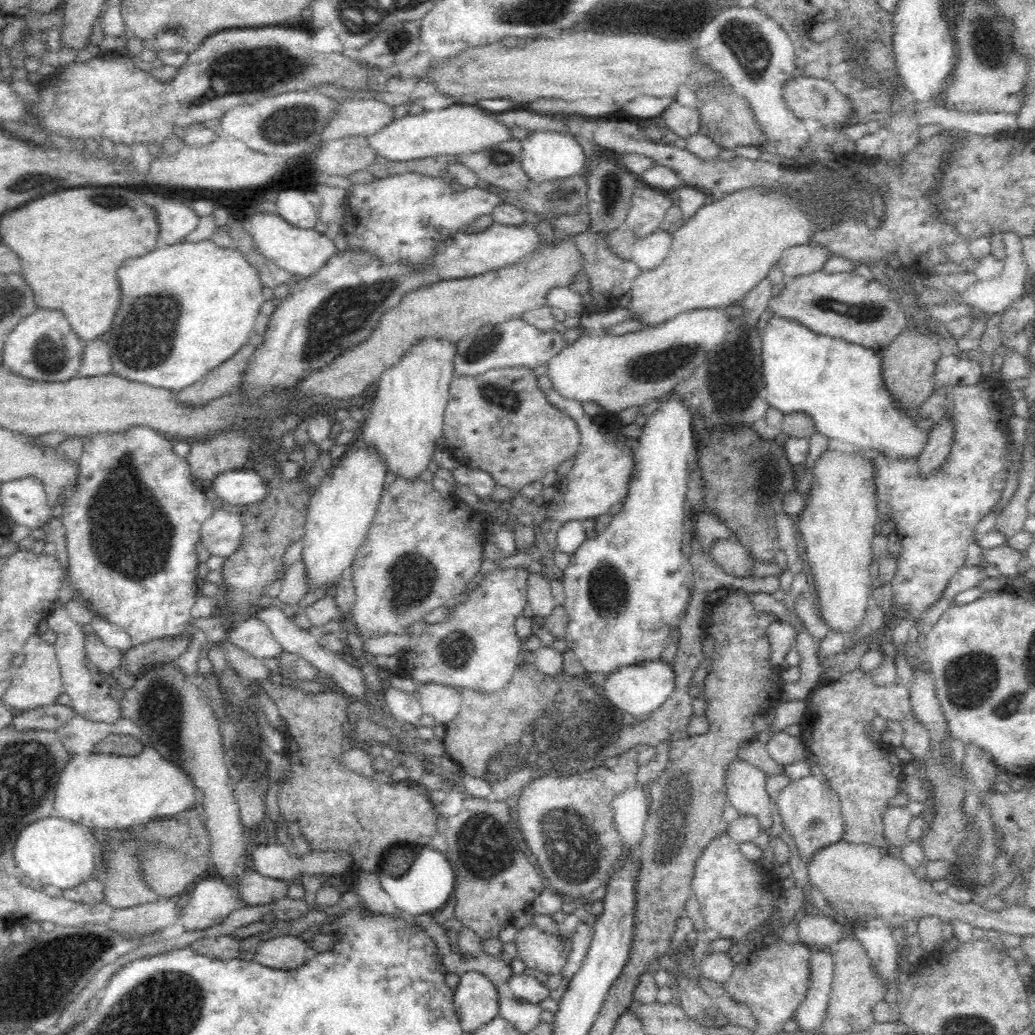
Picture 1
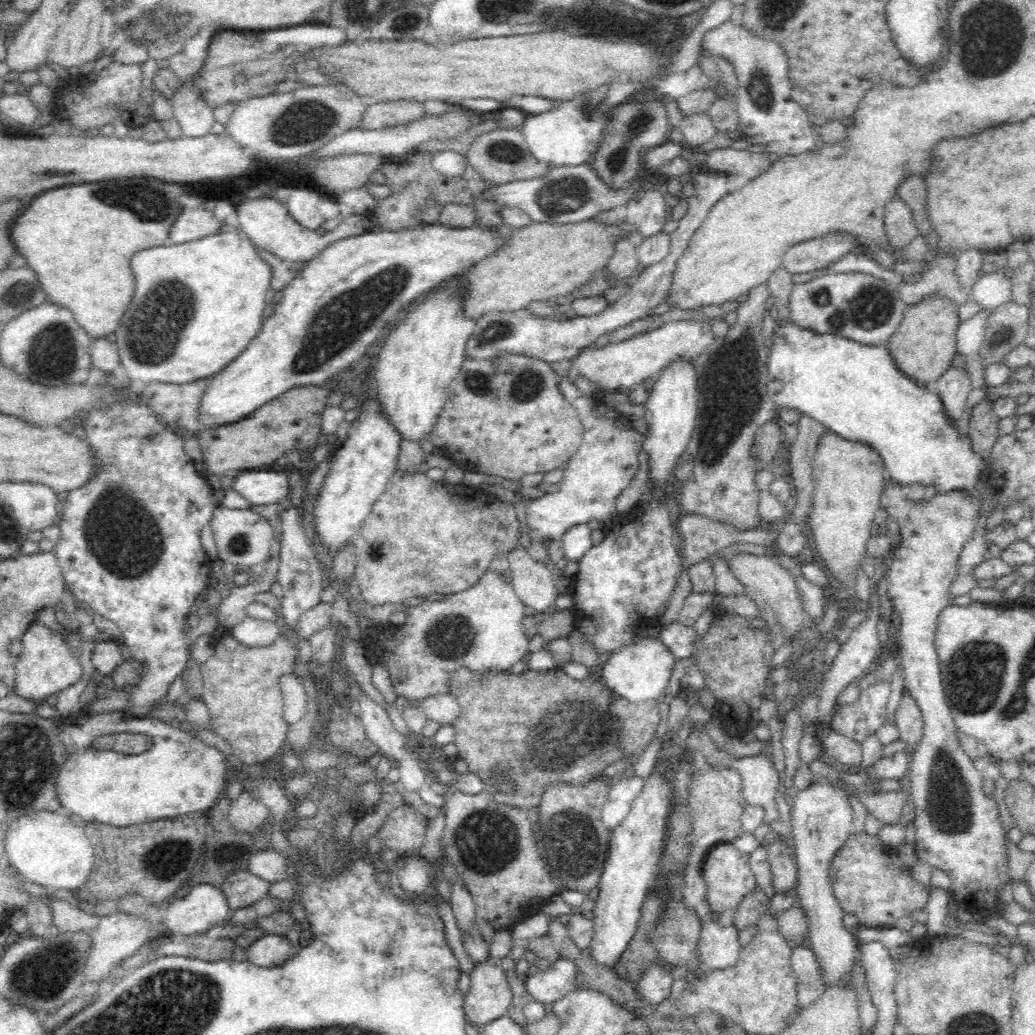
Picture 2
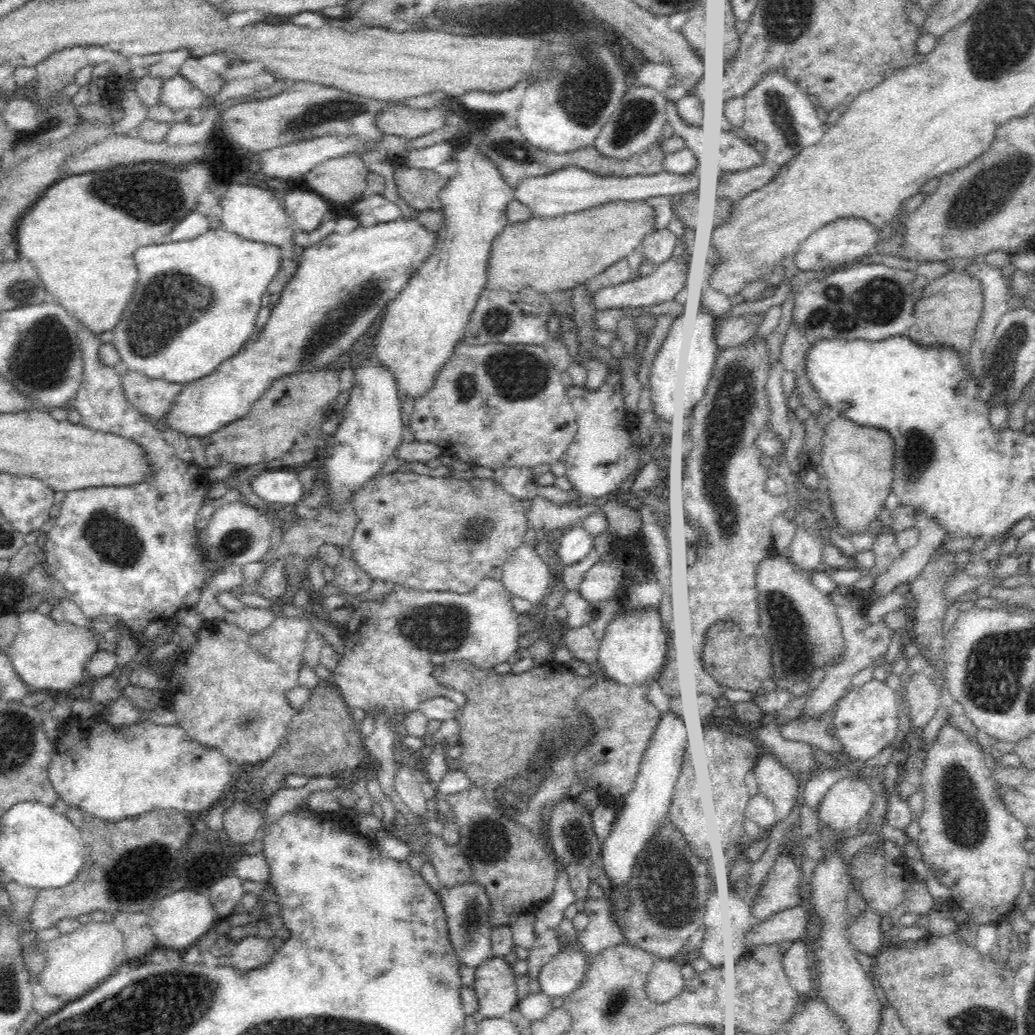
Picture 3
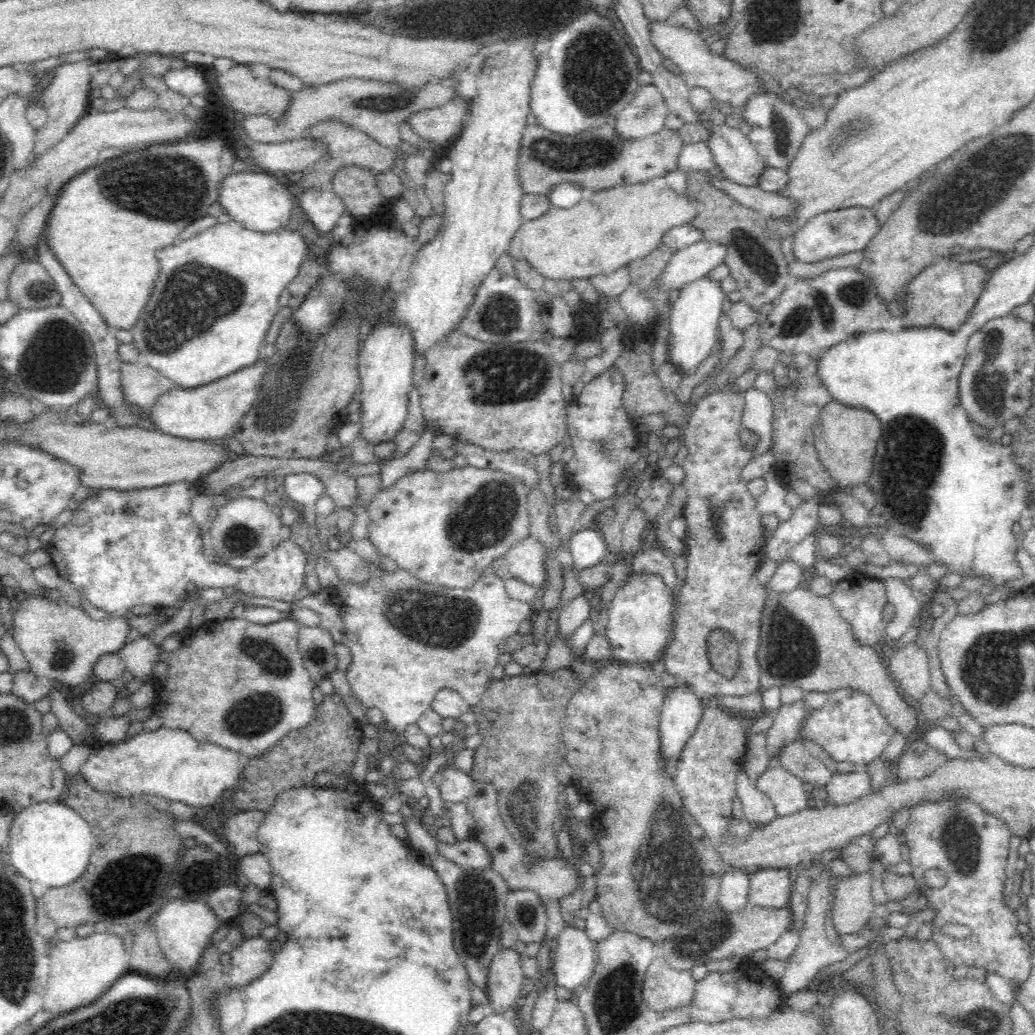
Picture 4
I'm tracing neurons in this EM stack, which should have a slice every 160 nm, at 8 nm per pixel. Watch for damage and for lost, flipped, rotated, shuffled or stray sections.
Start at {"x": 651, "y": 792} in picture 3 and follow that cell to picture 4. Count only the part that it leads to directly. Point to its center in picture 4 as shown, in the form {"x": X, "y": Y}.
{"x": 682, "y": 710}

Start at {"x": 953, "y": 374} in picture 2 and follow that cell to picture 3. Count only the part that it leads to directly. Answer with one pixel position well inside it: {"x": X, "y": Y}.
{"x": 997, "y": 289}

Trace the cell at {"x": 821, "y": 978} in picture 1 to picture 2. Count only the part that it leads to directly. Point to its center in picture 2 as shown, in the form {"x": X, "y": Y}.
{"x": 803, "y": 963}

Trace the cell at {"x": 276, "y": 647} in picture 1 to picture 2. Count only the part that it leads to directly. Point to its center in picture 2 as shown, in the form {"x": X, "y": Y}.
{"x": 251, "y": 632}

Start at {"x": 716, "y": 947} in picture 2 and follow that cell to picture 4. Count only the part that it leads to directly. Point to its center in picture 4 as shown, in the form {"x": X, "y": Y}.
{"x": 734, "y": 890}

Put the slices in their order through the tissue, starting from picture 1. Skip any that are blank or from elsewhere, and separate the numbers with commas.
1, 2, 3, 4

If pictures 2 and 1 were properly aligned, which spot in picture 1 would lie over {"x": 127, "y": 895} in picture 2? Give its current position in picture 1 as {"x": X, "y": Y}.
{"x": 127, "y": 895}

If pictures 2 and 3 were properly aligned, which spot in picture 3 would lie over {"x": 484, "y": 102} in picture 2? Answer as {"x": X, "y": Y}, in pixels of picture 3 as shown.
{"x": 475, "y": 102}

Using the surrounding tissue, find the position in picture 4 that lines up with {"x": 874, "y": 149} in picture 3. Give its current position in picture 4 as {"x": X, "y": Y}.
{"x": 862, "y": 149}

